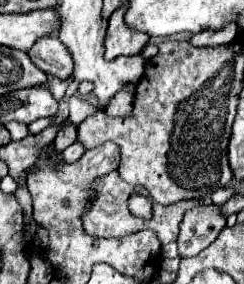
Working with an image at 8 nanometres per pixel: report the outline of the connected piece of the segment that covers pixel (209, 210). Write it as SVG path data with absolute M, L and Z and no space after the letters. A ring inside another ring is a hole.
M202 202L184 214L178 234L178 254L180 258L192 257L200 253L216 236L226 228L226 214L222 206L214 202Z

